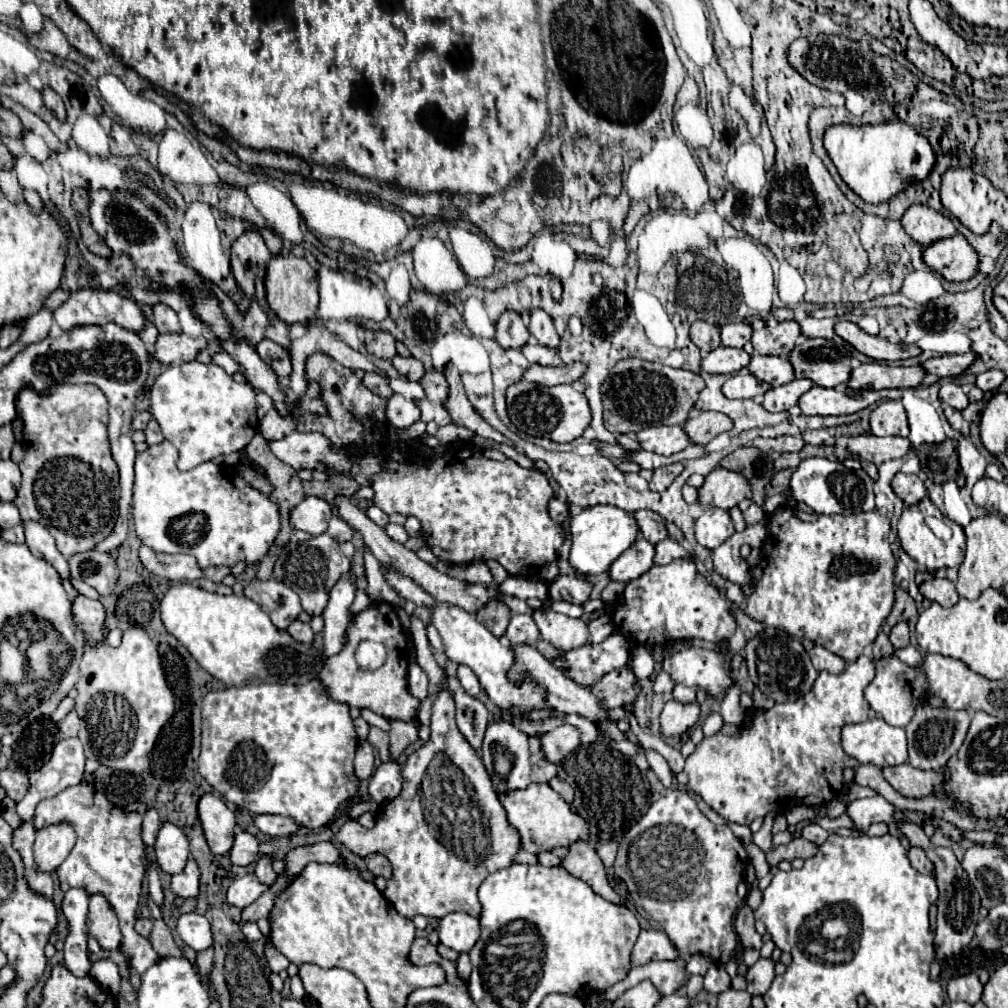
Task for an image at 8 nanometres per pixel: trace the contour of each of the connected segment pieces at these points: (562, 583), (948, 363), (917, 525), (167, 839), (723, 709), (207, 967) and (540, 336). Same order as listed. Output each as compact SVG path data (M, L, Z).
M558 576L550 582L550 596L572 604L584 604L592 592L592 584L584 576Z
M966 352L966 354L954 354L954 356L938 356L938 358L930 358L926 360L922 366L926 368L928 374L938 374L938 376L948 376L948 378L956 378L960 376L968 366L972 366L972 362L976 360L974 352Z
M908 506L904 508L900 522L898 522L898 536L902 542L902 548L924 568L928 570L938 570L938 568L958 568L964 560L964 548L966 548L966 536L962 526L958 526L956 522L950 522L952 528L952 538L948 542L940 540L934 536L934 532L926 526L924 522L924 512L918 506Z
M162 824L156 836L156 858L164 872L178 874L184 870L188 860L188 838L174 824Z
M734 684L724 700L722 700L722 706L720 706L720 716L724 720L724 724L742 724L742 718L744 718L744 710L740 706L740 686Z
M208 948L208 950L204 950L204 952L200 952L198 954L198 958L196 958L196 964L198 964L198 972L200 972L200 976L202 978L206 978L206 984L210 986L210 972L212 972L212 964L214 964L214 950L212 948Z
M532 310L532 320L528 330L540 344L548 348L556 348L560 344L560 336L556 334L552 318L544 310Z

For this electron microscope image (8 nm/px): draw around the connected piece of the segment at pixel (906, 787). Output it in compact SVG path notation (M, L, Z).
M904 762L898 766L884 766L882 774L894 790L898 790L904 796L912 796L912 798L932 796L934 786L942 784L944 780L944 770L924 772L924 770L914 768L910 762Z

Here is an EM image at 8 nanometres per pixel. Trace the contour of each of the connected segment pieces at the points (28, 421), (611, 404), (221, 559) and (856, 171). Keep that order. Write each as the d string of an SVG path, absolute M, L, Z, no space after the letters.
M58 384L50 392L34 392L24 388L16 398L18 412L24 420L24 460L20 462L22 486L14 500L20 510L22 520L34 520L48 528L54 536L58 550L70 558L78 552L92 550L100 540L104 540L118 516L118 472L116 462L110 454L108 442L108 402L100 388L92 384Z
M624 358L602 384L604 426L614 434L636 434L648 426L684 424L704 386L704 378L690 370L640 358Z
M164 440L160 444L148 446L148 450L136 456L136 478L134 478L134 498L132 498L132 520L134 530L142 544L164 554L192 554L200 568L208 566L228 566L238 562L258 564L274 544L280 532L280 510L278 504L264 492L252 488L240 474L224 470L214 462L204 462L190 472L180 472L176 468L178 452Z
M882 122L876 126L832 126L824 134L824 146L838 168L840 178L870 204L886 202L912 182L924 180L936 162L930 142L904 122Z

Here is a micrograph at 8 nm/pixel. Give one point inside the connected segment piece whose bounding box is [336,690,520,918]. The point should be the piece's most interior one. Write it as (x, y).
(447, 831)

